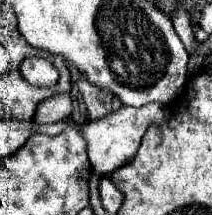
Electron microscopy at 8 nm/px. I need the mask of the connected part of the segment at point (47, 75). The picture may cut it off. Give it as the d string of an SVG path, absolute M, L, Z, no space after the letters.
M25 58L21 64L21 74L33 86L53 86L59 78L57 68L45 58Z

